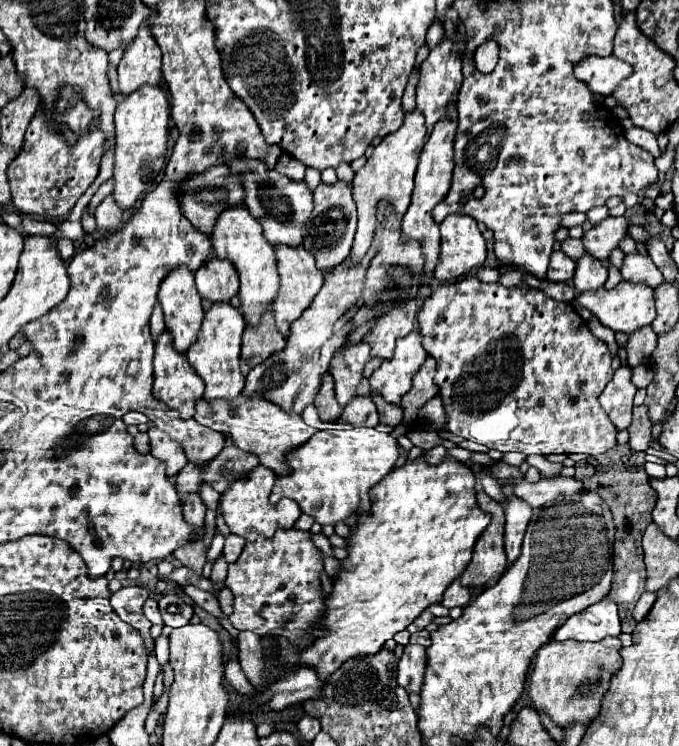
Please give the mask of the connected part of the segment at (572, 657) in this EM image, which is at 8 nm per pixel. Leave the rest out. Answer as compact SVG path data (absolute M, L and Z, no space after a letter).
M605 637L597 643L589 641L555 641L551 639L537 651L535 667L529 677L529 697L535 709L545 711L559 727L569 723L589 723L597 717L601 699L609 691L611 675L621 667L621 639Z

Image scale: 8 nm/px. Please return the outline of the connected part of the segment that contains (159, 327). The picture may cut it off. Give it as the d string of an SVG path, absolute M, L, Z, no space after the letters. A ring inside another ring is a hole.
M157 303L157 305L155 305L155 311L153 311L153 315L151 315L151 335L153 335L153 339L157 339L163 331L165 331L163 311L161 311L161 305Z

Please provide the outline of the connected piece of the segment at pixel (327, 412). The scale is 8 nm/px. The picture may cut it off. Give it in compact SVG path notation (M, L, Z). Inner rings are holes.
M325 373L323 379L321 379L321 389L319 389L319 393L315 395L315 401L313 401L313 405L319 411L321 421L337 421L339 419L341 405L337 403L333 389L335 389L333 387L333 377L329 373Z

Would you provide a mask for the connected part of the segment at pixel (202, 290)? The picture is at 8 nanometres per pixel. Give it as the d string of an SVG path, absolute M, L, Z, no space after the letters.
M213 257L195 273L199 295L217 303L229 301L239 291L239 275L229 259Z

